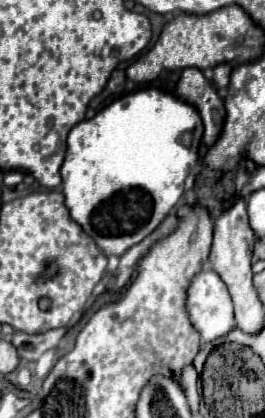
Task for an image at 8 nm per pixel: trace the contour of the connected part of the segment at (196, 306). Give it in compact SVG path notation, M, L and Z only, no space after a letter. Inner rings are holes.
M202 271L192 277L192 281L186 289L186 311L188 311L188 317L194 325L194 329L200 333L202 343L212 343L212 341L228 335L236 327L230 293L216 271Z

